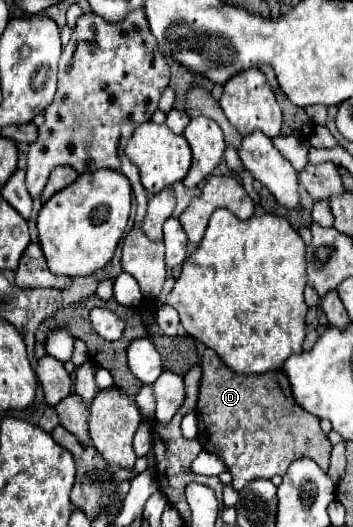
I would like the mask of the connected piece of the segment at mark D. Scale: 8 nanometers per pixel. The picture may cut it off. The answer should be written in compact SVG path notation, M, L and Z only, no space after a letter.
M206 349L202 357L202 381L198 397L198 441L204 451L220 457L232 475L232 487L240 491L252 479L286 475L290 461L310 457L328 471L332 445L320 429L320 419L304 411L292 397L290 381L282 371L264 375L236 375L220 357Z

